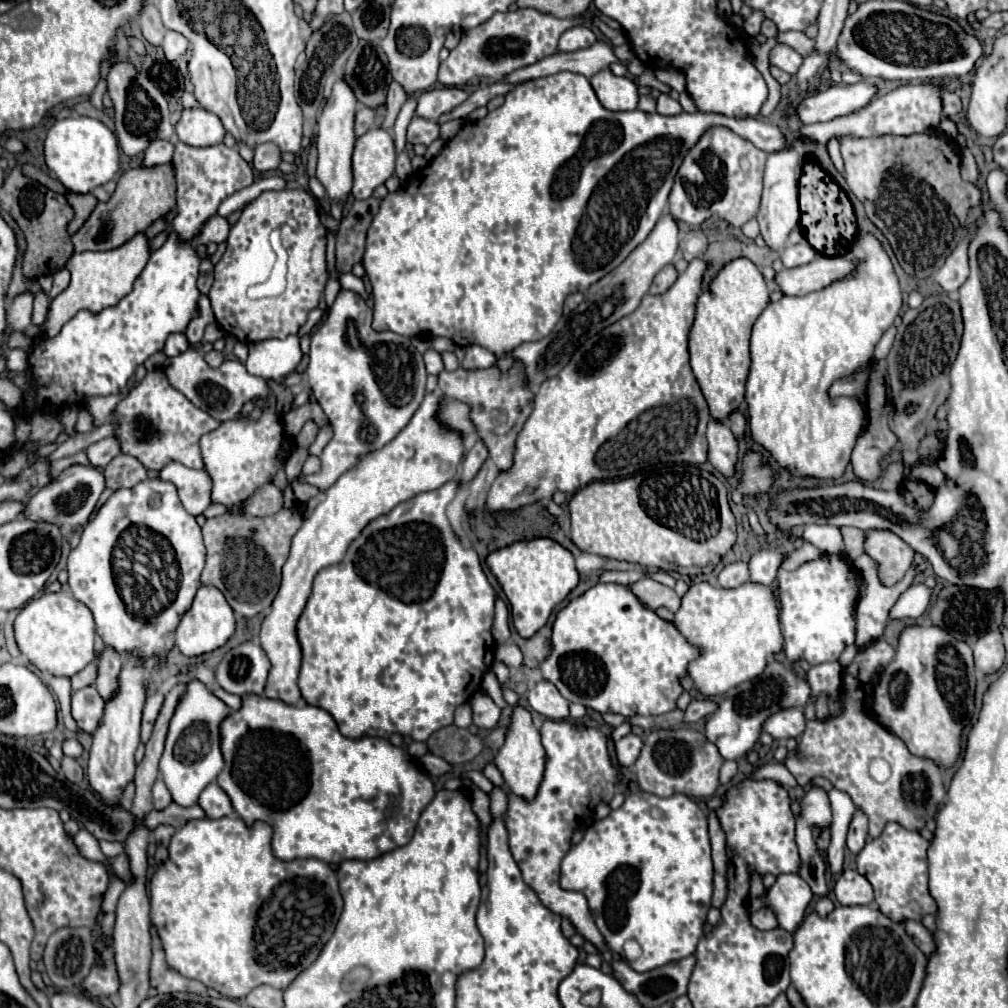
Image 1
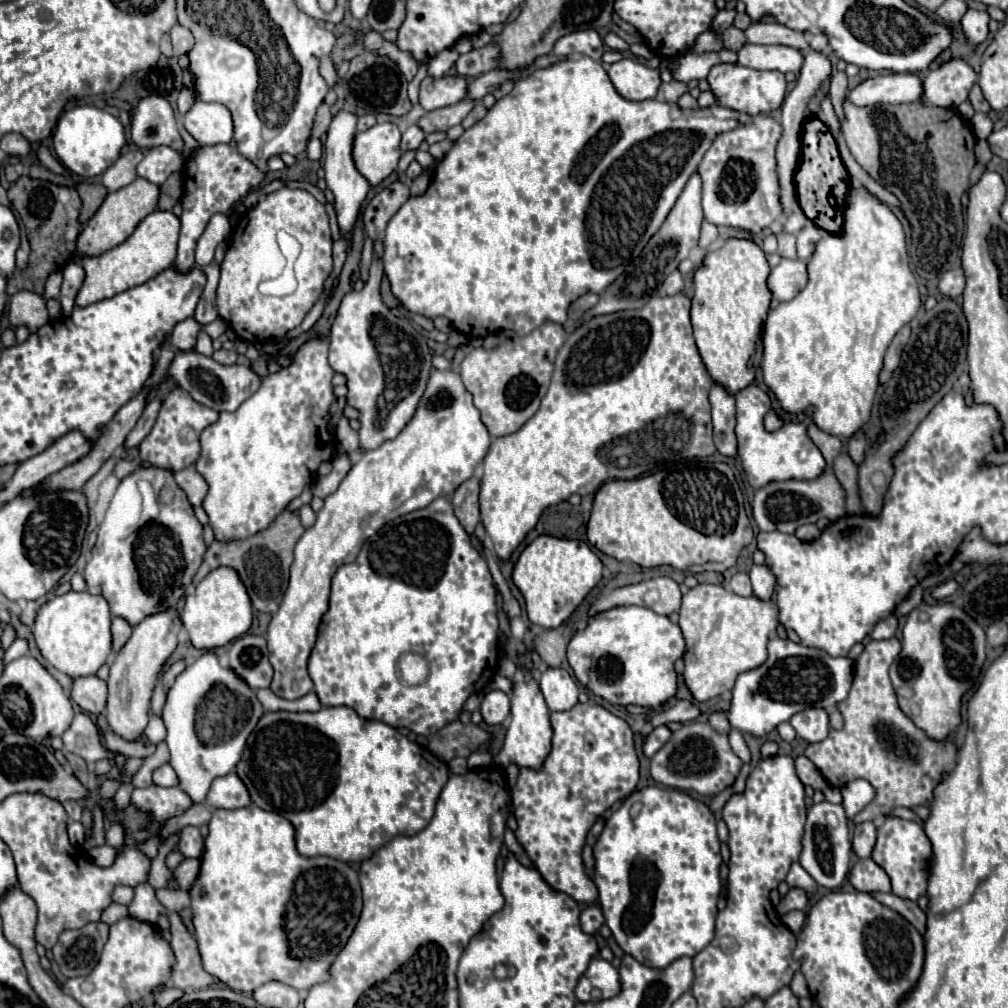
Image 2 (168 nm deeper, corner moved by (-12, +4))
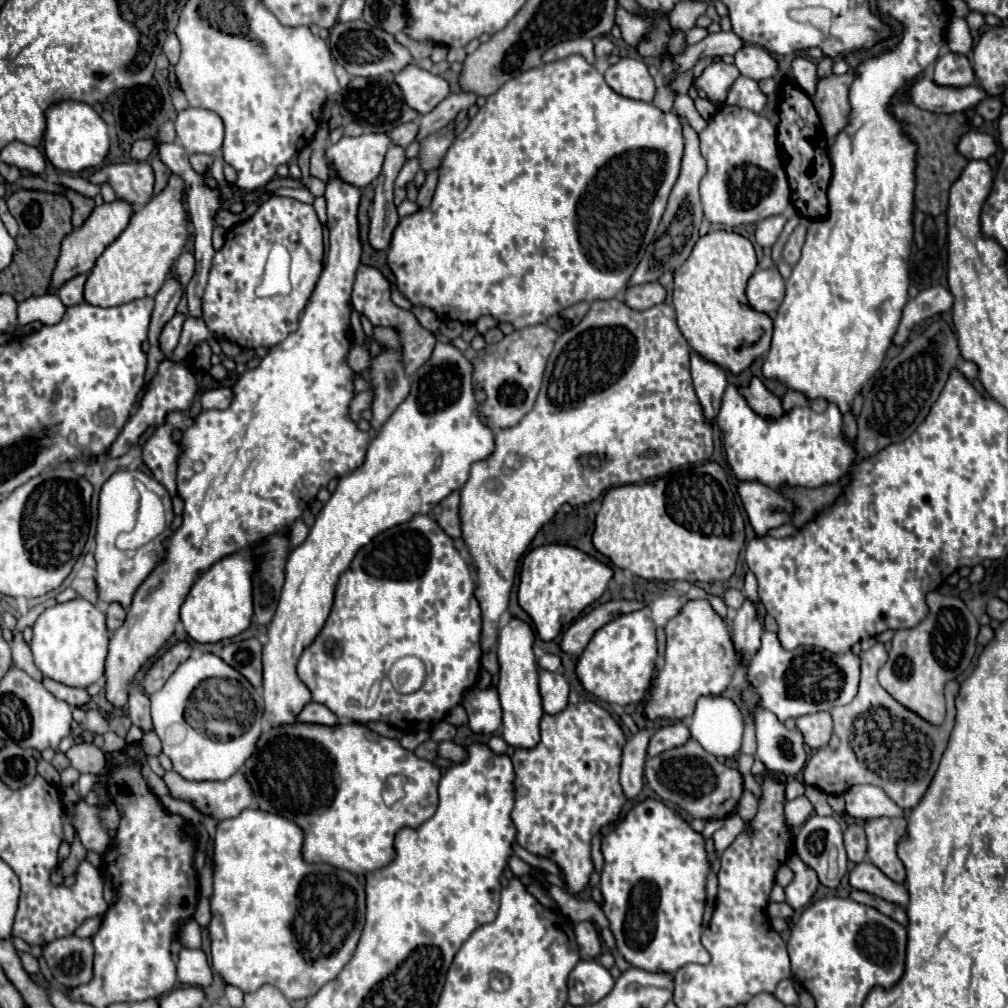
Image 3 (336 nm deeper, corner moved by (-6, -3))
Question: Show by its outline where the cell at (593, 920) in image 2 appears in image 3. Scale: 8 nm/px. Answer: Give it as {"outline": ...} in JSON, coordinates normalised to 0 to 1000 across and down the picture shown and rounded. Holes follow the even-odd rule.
{"outline":[[[585,914],[573,916],[569,920],[569,926],[571,926],[571,934],[575,938],[575,947],[579,951],[591,951],[595,947],[595,930],[593,930],[591,918]]]}

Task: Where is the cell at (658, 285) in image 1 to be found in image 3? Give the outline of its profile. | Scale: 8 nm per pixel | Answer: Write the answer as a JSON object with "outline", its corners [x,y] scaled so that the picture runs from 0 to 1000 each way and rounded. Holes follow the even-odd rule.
{"outline":[[[655,281],[637,283],[637,285],[631,285],[631,287],[621,287],[619,297],[627,307],[637,309],[637,307],[645,307],[645,305],[649,305],[653,301],[659,301],[661,287]]]}

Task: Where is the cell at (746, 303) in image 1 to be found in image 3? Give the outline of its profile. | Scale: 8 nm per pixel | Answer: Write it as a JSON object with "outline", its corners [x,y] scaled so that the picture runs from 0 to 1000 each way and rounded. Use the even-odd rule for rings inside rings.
{"outline":[[[706,229],[692,237],[683,259],[669,271],[667,301],[677,332],[687,348],[726,372],[732,372],[748,356],[756,354],[766,336],[764,314],[746,307],[740,297],[740,279],[748,269],[750,249],[742,237],[732,231]]]}

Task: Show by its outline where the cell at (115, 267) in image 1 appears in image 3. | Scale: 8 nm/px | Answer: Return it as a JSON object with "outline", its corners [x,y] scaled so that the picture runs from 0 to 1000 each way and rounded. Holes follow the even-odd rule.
{"outline":[[[171,172],[167,186],[159,193],[151,195],[151,199],[145,205],[131,213],[127,225],[109,245],[105,245],[105,249],[97,255],[93,267],[89,269],[87,279],[83,283],[85,301],[95,305],[113,305],[139,295],[153,295],[157,291],[157,287],[163,283],[169,271],[169,265],[181,251],[188,231],[185,207],[179,199],[181,188],[183,178]]]}

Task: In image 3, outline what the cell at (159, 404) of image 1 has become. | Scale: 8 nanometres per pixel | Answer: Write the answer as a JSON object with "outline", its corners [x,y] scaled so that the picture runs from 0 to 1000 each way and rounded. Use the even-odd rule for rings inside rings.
{"outline":[[[171,408],[165,412],[163,420],[155,424],[151,434],[143,439],[141,443],[141,457],[143,461],[151,467],[153,475],[159,477],[169,491],[175,491],[175,463],[177,463],[177,453],[181,449],[179,439],[171,436],[171,430],[185,428],[192,416],[188,416],[181,408]]]}

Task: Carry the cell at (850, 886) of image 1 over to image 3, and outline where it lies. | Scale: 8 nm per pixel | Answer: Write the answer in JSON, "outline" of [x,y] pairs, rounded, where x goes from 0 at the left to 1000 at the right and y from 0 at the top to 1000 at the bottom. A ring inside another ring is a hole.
{"outline":[[[855,854],[851,856],[845,864],[843,864],[843,878],[851,884],[859,884],[865,886],[869,890],[875,890],[879,894],[891,896],[895,900],[901,898],[901,884],[897,878],[883,874],[869,858],[865,858],[863,854]]]}

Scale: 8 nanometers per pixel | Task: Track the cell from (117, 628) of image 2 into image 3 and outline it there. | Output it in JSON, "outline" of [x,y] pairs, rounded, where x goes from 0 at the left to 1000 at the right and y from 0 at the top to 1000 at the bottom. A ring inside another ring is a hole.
{"outline":[[[115,598],[107,600],[107,604],[105,604],[105,622],[107,622],[109,626],[117,624],[117,622],[123,618],[123,614],[125,614],[125,604],[121,604],[121,602],[115,600]]]}

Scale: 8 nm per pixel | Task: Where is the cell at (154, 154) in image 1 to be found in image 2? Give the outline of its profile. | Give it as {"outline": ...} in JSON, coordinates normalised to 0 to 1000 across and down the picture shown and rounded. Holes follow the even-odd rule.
{"outline":[[[155,145],[149,147],[143,155],[143,159],[135,165],[135,173],[155,185],[161,185],[165,177],[173,171],[179,171],[181,167],[181,155],[167,147],[167,145]]]}

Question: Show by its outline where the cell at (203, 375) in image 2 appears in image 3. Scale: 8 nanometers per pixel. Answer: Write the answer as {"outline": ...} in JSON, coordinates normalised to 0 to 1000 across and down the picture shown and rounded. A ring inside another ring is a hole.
{"outline":[[[216,384],[216,386],[206,386],[202,390],[198,388],[196,396],[202,406],[226,406],[232,396],[232,390],[228,384]]]}

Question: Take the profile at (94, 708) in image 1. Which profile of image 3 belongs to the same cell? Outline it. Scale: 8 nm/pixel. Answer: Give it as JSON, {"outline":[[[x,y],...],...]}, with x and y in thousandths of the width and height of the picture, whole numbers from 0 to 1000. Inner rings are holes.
{"outline":[[[44,672],[44,682],[58,693],[65,695],[69,701],[83,701],[85,697],[89,697],[89,689],[85,684],[73,684],[67,680],[62,680],[58,676],[52,676],[48,672]]]}

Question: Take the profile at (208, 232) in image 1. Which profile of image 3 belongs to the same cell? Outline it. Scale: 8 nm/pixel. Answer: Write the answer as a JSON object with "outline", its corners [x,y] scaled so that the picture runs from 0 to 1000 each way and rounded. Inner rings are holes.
{"outline":[[[181,249],[181,253],[175,257],[173,267],[175,267],[175,273],[179,275],[181,283],[185,283],[190,277],[192,263],[194,263],[194,259],[192,259],[192,253],[188,249]]]}

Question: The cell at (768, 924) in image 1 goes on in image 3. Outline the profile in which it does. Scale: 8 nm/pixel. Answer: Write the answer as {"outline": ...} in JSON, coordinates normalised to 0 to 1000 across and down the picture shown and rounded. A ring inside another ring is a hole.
{"outline":[[[788,846],[784,850],[782,858],[784,858],[784,862],[788,862],[788,872],[780,880],[780,896],[786,902],[796,902],[796,900],[800,900],[804,896],[806,888],[810,886],[810,882],[812,882],[812,870]]]}

